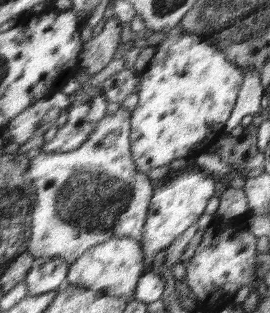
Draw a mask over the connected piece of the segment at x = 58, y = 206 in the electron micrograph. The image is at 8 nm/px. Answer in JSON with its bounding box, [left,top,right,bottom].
[26,107,155,266]

